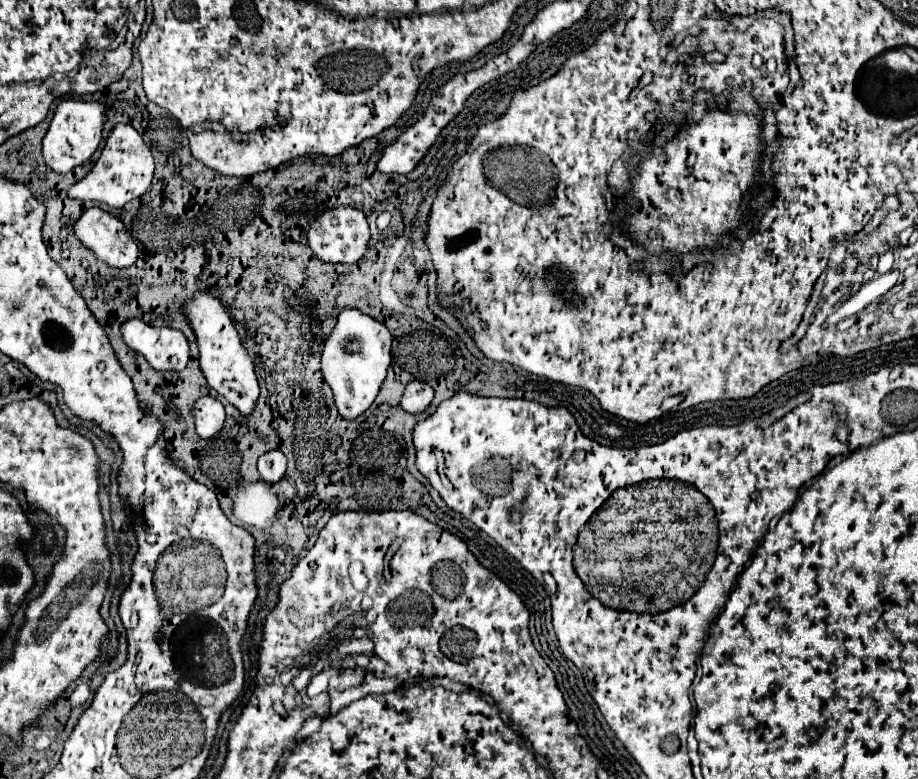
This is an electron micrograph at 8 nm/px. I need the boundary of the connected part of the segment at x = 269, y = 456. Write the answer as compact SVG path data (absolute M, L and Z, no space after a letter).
M279 450L265 452L263 456L259 456L259 462L257 462L261 478L269 484L275 484L285 476L285 466L287 466L287 460L285 460L283 452L279 452Z

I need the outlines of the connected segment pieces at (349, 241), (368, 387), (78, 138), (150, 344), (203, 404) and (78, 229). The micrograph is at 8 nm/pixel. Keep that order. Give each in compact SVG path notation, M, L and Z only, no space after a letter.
M333 206L321 210L311 222L305 232L307 246L311 252L321 260L329 264L355 264L363 258L369 242L369 224L365 214L359 208L353 206Z
M343 310L337 324L325 338L321 352L321 372L333 390L333 400L339 414L347 420L361 416L377 398L381 384L391 364L391 332L385 324L373 320L359 310Z
M73 98L61 100L55 108L51 126L43 138L43 158L47 166L59 174L65 174L75 166L83 164L85 160L89 160L103 138L103 124L105 124L103 102L81 102Z
M141 320L125 322L121 330L127 346L144 355L154 369L180 371L186 367L190 349L181 331L147 326Z
M210 395L197 400L193 406L193 416L195 416L197 434L206 440L211 440L219 434L226 419L222 404Z
M89 208L75 224L75 236L113 268L129 268L139 256L139 248L123 222L109 212Z

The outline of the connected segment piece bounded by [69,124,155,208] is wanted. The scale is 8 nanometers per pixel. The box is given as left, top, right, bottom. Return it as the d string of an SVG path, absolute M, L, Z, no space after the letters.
M117 124L109 134L97 164L83 180L79 180L69 188L69 196L79 200L101 202L111 208L123 208L127 202L139 198L149 188L153 178L153 168L155 168L153 154L149 146L143 142L141 134L129 124Z

